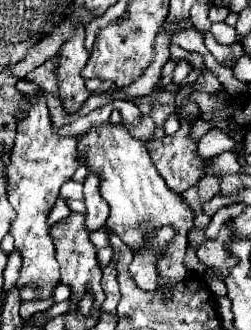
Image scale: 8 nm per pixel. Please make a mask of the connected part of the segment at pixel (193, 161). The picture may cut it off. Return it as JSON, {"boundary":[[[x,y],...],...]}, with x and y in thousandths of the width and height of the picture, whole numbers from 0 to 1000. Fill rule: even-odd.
{"boundary":[[[789,339],[781,358],[765,364],[717,364],[717,394],[685,412],[653,412],[653,418],[622,418],[606,430],[582,430],[582,448],[598,461],[598,479],[629,515],[629,527],[661,545],[661,564],[685,576],[685,582],[709,582],[725,588],[733,576],[781,564],[797,552],[797,539],[821,527],[821,503],[837,485],[813,485],[805,473],[789,473],[789,436],[781,424],[757,418],[757,382],[781,370],[781,364],[821,364],[805,352],[805,339]]]}

